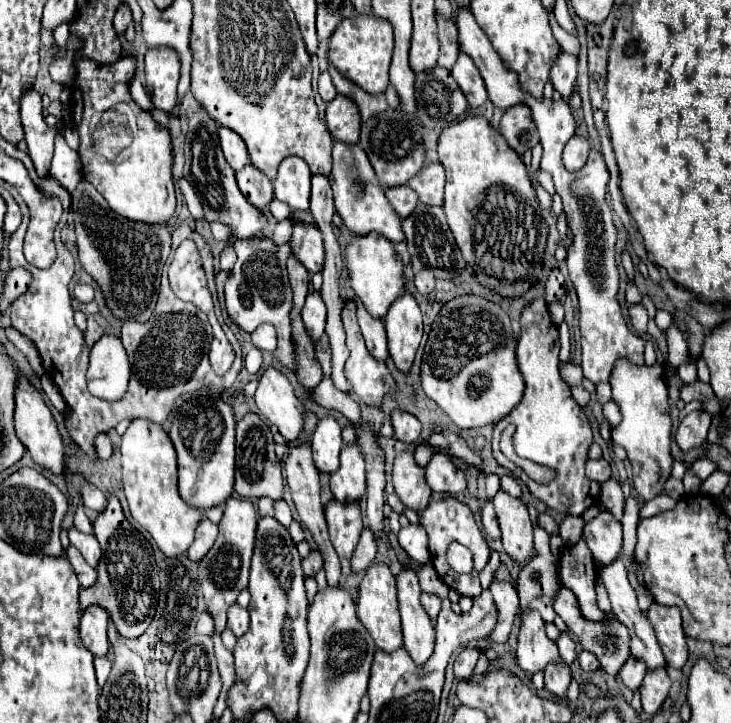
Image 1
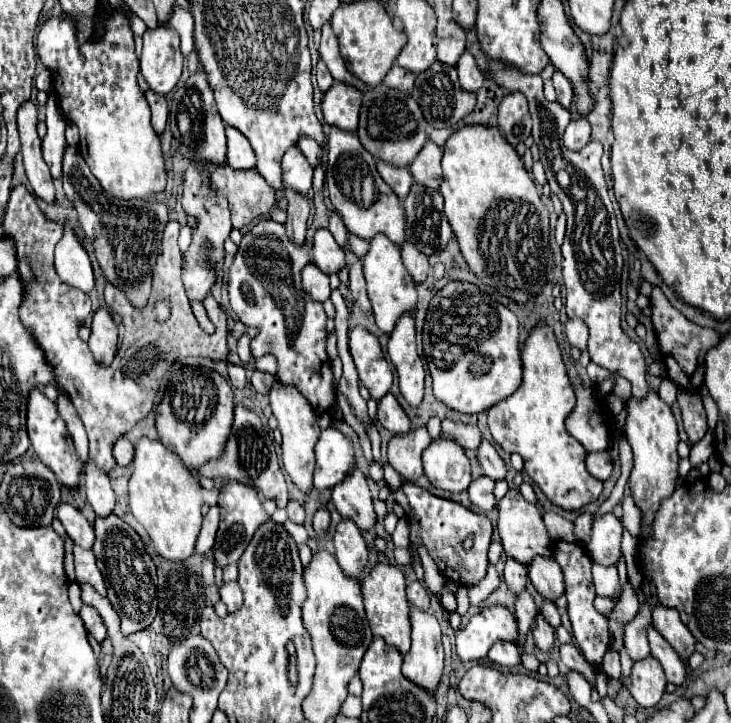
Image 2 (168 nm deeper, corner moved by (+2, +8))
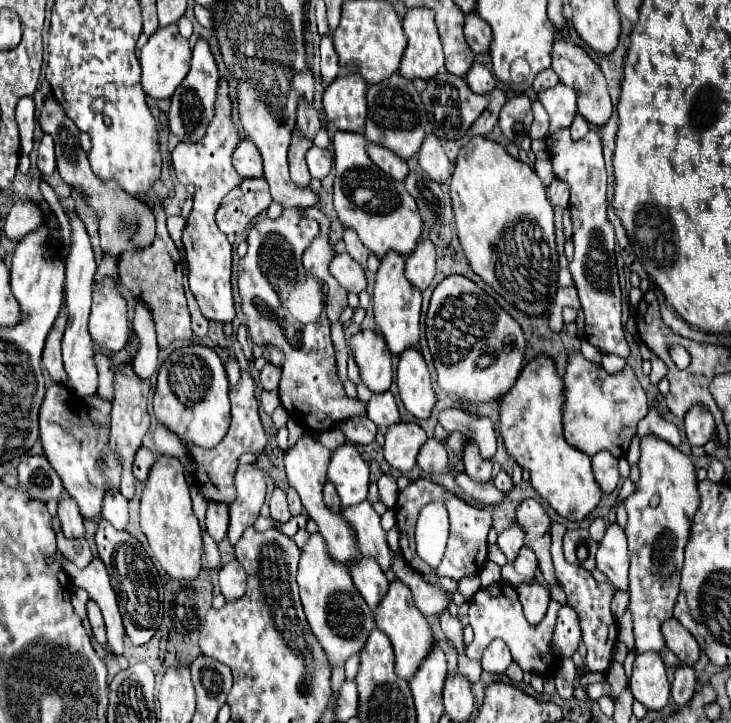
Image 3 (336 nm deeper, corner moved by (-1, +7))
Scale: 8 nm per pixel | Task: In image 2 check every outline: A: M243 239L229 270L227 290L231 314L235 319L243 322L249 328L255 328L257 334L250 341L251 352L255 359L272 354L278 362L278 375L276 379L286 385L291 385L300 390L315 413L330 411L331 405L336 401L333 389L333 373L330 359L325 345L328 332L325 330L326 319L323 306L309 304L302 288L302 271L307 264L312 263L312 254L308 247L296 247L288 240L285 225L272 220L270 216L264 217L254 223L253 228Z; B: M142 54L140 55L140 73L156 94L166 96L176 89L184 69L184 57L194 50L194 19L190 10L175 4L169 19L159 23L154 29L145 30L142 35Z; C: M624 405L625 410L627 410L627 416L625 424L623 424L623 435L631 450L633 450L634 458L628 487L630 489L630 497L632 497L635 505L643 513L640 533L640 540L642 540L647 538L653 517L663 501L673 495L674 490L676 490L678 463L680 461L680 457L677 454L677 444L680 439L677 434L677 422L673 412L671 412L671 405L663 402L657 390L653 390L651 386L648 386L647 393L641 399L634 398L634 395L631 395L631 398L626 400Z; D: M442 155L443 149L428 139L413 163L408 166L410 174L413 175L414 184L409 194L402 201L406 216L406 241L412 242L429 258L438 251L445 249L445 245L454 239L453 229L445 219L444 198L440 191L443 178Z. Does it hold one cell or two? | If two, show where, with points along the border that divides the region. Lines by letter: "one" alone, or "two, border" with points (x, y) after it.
A: one
B: two, border (163, 24), (169, 25), (178, 34), (179, 51), (183, 57)
C: one
D: two, border (414, 183), (420, 183), (430, 189), (437, 189), (439, 191)

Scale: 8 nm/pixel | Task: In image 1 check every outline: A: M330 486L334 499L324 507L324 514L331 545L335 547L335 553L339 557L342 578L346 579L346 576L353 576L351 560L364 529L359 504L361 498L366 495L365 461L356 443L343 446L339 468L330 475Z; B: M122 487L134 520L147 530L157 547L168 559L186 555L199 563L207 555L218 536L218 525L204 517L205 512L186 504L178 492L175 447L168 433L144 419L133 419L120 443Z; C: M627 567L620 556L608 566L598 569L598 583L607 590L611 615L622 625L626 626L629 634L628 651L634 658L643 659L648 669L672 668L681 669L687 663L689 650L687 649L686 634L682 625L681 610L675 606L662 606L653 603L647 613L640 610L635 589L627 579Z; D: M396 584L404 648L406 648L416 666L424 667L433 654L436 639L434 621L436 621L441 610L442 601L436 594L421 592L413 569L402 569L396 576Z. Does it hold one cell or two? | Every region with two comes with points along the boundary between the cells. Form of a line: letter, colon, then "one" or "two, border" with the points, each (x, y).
A: two, border (333, 499), (341, 504), (359, 501)
B: two, border (203, 516), (195, 528), (193, 541), (186, 550), (186, 554)
C: two, border (646, 613), (645, 615), (652, 625), (656, 640), (668, 665)
D: two, border (421, 592), (419, 596), (420, 605), (433, 621)

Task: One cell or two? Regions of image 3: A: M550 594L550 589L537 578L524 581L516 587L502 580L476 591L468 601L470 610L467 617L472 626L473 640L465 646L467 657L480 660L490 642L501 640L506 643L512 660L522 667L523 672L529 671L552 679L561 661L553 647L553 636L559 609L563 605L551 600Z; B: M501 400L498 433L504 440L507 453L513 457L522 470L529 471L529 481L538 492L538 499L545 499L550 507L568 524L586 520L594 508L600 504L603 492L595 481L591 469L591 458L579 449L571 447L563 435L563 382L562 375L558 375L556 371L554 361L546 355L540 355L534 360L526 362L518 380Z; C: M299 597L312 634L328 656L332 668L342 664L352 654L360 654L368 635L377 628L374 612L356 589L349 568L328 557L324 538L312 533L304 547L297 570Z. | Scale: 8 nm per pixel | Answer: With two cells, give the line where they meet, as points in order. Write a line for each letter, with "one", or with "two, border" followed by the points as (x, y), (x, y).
A: two, border (516, 587), (523, 615), (530, 623), (538, 622), (541, 619), (551, 600)
B: one
C: one

